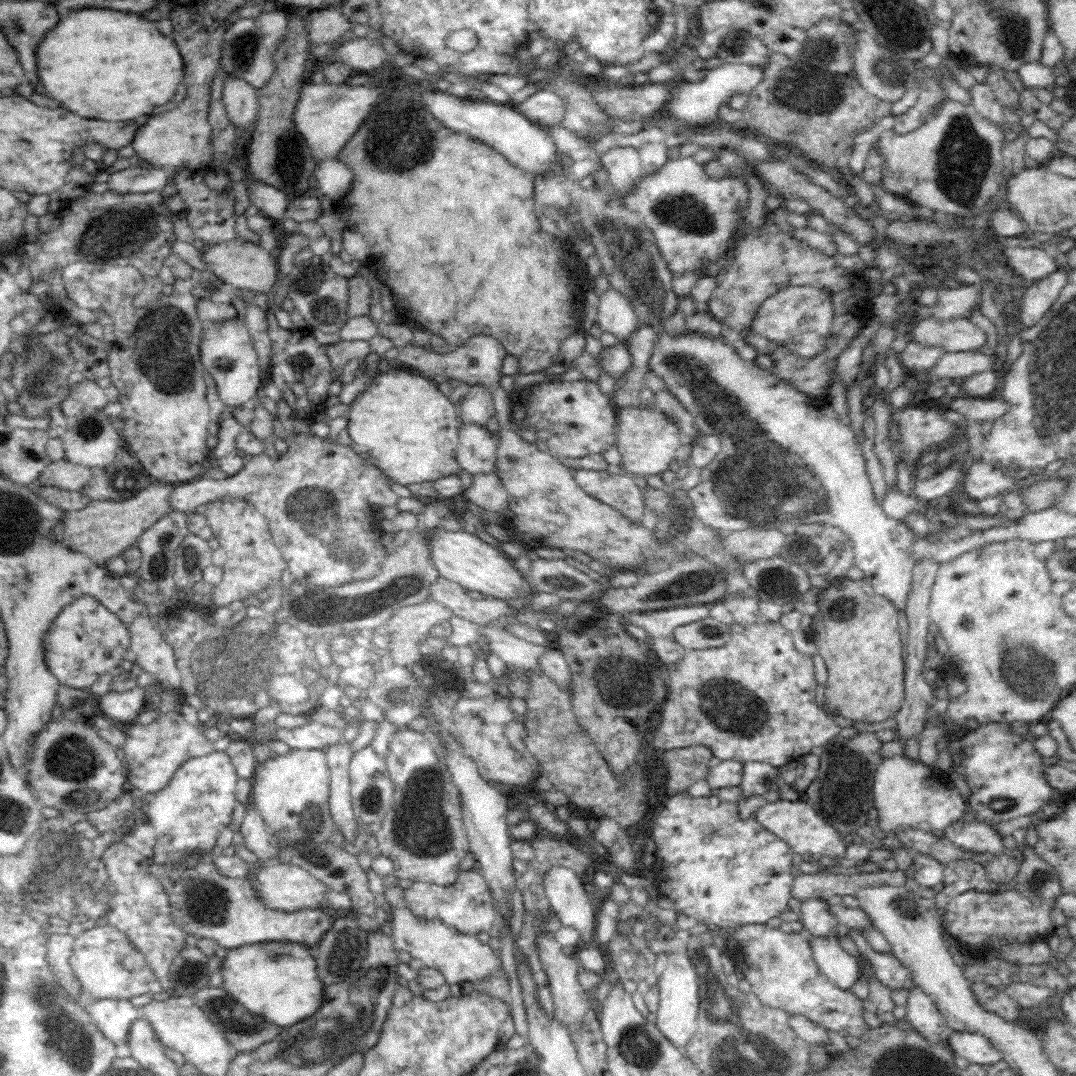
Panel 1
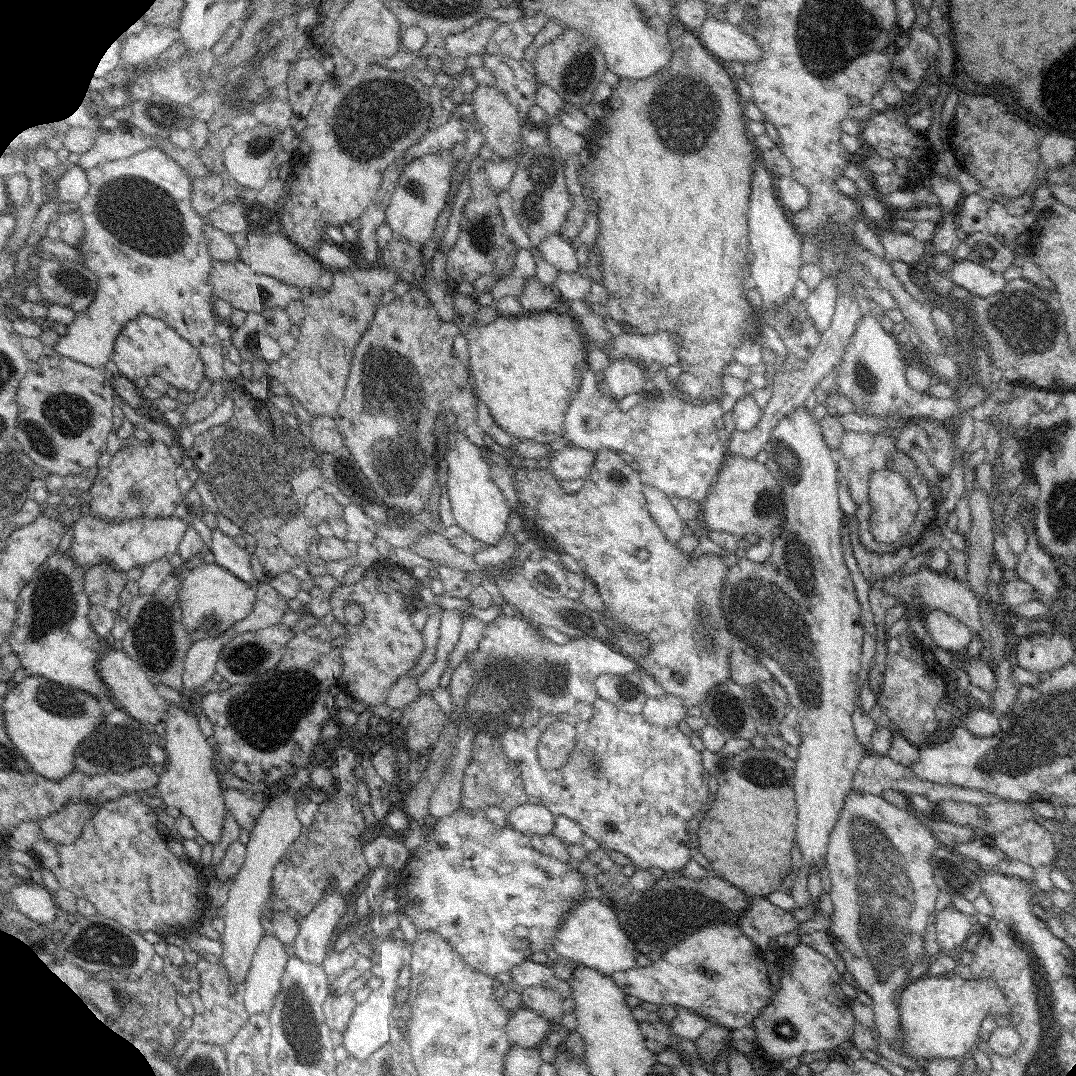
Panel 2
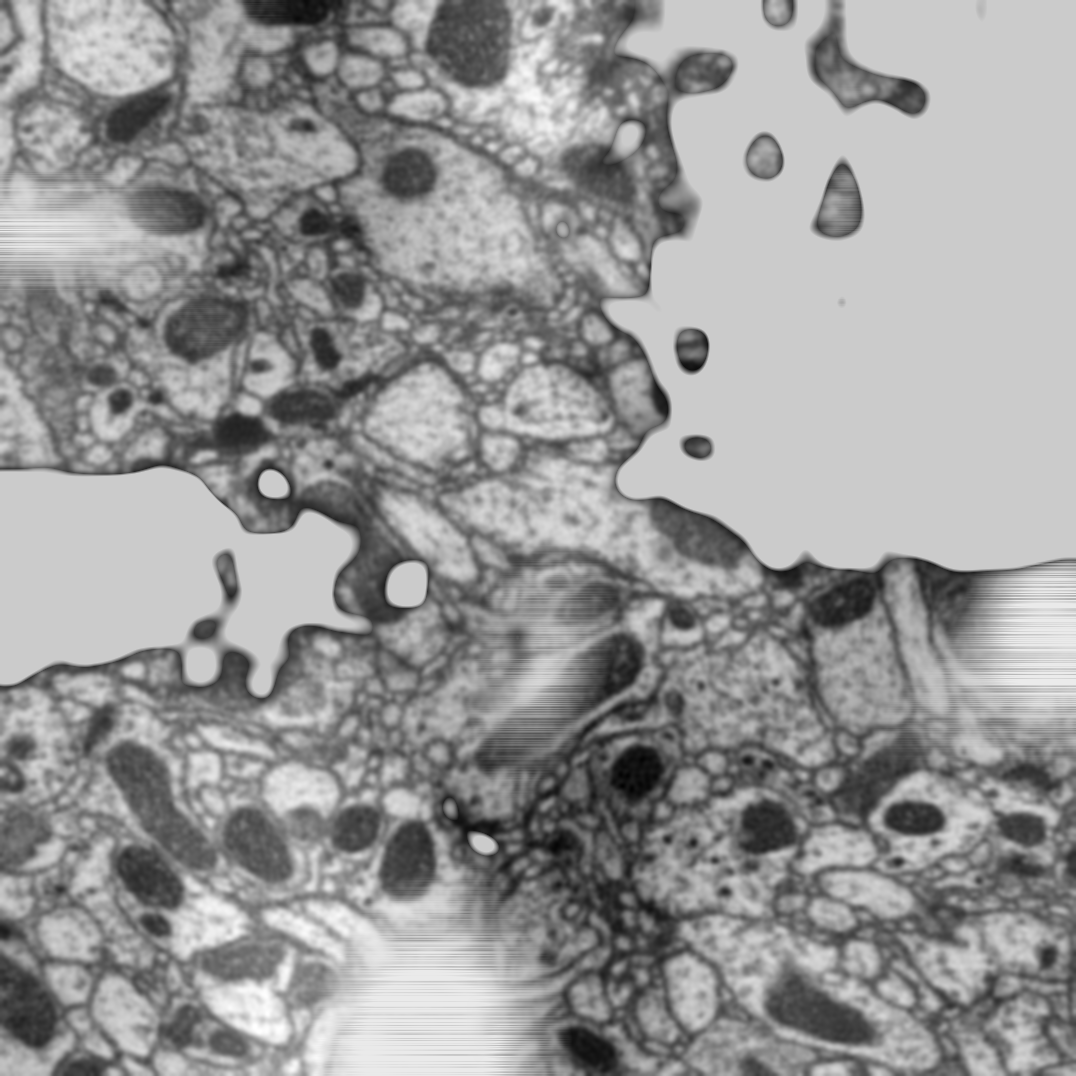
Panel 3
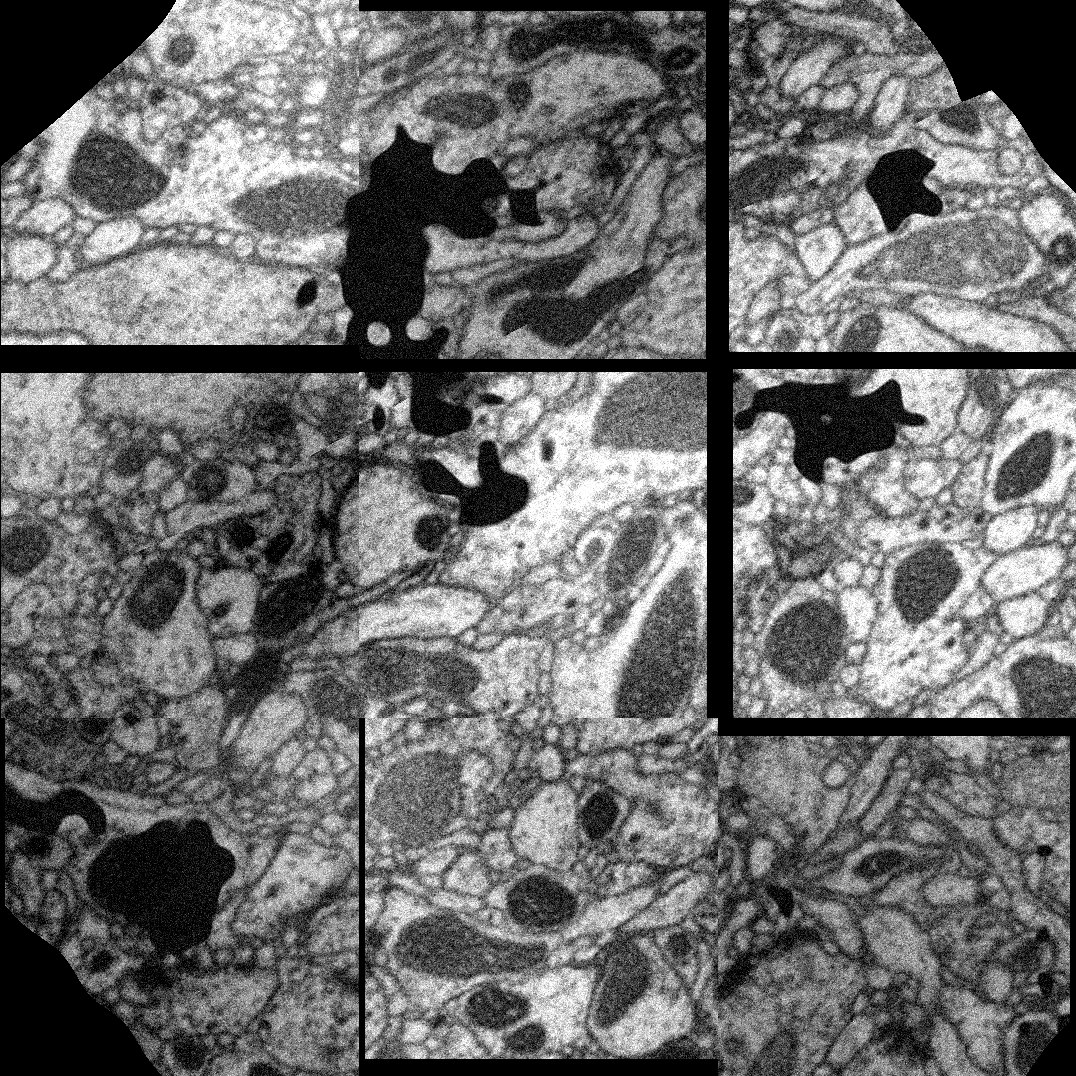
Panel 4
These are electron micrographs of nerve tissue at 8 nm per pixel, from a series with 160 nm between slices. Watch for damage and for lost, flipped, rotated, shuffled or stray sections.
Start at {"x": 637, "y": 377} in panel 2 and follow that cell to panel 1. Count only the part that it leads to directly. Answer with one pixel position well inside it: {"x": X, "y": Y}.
{"x": 478, "y": 408}

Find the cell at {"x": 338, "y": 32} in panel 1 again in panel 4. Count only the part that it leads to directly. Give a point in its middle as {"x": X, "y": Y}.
{"x": 29, "y": 258}

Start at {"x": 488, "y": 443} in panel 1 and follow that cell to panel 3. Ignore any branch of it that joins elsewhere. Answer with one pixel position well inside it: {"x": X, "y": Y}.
{"x": 550, "y": 401}

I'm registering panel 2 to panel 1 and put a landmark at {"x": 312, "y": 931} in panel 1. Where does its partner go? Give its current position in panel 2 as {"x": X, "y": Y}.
{"x": 96, "y": 711}

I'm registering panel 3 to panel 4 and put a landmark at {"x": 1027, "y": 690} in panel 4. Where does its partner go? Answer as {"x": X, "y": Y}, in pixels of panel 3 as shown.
{"x": 770, "y": 972}

